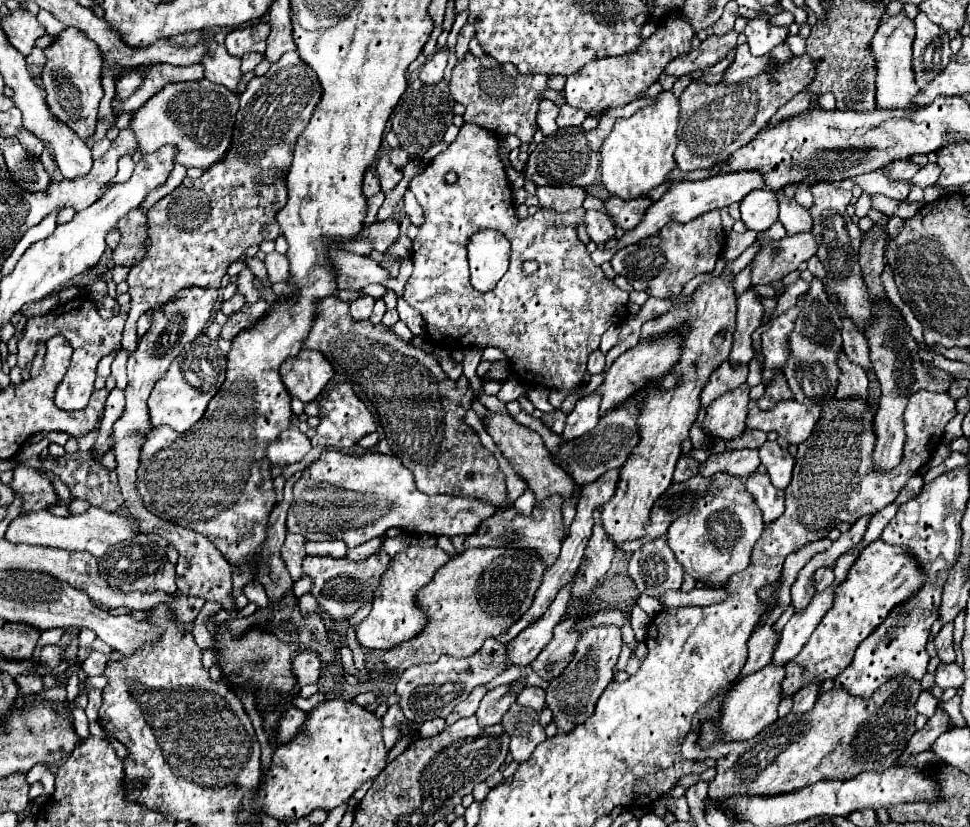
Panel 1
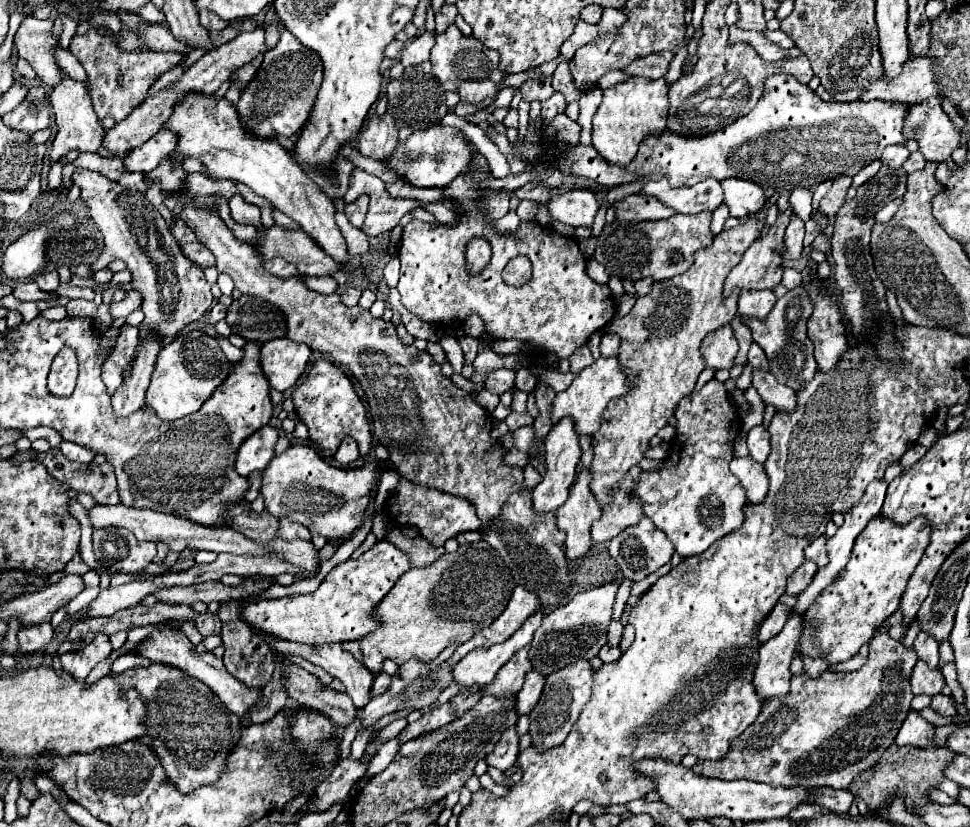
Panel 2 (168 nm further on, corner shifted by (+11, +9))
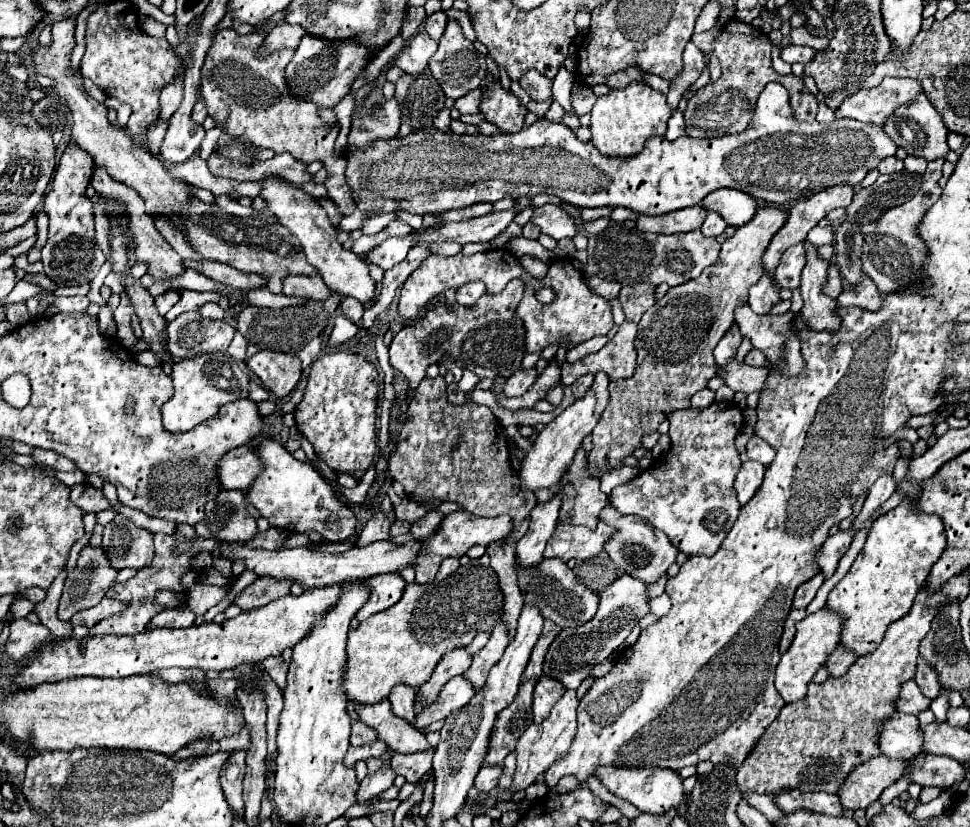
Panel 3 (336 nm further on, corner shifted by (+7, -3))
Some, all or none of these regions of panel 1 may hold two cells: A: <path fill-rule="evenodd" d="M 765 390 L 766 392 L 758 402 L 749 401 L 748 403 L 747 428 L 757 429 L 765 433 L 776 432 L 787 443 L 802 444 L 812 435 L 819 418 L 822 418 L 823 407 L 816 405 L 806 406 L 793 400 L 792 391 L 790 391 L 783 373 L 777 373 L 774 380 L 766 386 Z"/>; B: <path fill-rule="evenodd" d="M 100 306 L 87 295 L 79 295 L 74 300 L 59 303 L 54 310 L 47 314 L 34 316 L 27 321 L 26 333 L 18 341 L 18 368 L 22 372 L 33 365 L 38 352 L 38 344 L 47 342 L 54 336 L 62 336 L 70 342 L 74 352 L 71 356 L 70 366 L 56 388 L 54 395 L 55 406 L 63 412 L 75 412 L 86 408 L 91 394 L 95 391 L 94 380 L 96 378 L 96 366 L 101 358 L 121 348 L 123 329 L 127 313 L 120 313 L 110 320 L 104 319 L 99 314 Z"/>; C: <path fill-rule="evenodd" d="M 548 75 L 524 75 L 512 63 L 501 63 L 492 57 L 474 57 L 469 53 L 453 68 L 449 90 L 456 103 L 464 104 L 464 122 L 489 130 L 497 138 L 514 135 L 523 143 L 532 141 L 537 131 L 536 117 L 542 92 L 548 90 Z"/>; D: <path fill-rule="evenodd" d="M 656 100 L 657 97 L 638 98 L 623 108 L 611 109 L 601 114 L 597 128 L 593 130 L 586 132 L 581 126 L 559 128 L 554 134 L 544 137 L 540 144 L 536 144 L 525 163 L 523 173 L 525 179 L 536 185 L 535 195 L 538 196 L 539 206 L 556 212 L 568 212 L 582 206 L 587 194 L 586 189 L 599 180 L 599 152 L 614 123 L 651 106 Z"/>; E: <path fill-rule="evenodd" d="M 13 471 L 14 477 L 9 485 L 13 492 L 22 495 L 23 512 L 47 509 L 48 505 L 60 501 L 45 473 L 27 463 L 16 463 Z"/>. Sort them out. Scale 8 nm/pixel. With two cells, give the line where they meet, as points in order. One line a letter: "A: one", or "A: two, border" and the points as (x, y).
A: two, border (792, 400), (778, 401), (767, 410), (760, 409), (757, 404), (758, 402)
B: one
C: one
D: two, border (536, 187), (538, 185), (578, 185), (585, 189)
E: one

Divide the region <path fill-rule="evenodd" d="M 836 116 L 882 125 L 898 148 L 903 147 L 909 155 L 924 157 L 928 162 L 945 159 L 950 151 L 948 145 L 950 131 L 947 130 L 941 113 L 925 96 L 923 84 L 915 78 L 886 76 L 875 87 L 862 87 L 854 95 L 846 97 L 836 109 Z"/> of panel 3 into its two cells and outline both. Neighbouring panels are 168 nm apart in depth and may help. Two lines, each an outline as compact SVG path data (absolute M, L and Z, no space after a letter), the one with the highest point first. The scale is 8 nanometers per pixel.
M886 76L877 86L862 87L846 97L836 109L836 116L884 126L895 109L922 94L923 84L918 79Z
M925 94L918 95L910 104L901 105L895 109L893 115L889 116L884 123L883 129L895 141L897 147L903 147L906 153L914 157L924 157L928 162L945 159L949 153L947 126L943 121L941 113L935 109Z

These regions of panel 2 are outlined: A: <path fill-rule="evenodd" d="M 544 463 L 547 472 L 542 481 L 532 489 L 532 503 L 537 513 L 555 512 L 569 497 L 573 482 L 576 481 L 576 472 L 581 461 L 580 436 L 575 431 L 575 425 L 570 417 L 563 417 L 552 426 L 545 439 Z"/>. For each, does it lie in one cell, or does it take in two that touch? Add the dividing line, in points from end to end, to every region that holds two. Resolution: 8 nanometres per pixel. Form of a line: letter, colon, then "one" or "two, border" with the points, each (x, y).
A: one

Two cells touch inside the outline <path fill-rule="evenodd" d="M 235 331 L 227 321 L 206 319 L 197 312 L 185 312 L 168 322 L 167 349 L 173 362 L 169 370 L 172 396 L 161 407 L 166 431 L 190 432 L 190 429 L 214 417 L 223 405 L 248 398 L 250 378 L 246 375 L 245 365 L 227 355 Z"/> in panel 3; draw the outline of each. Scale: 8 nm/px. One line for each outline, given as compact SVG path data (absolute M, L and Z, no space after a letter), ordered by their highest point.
M185 312L168 322L167 349L173 362L202 353L227 352L235 331L227 321L206 319L197 312Z
M226 351L202 353L172 362L169 370L172 396L161 407L164 429L172 433L190 432L190 429L214 417L223 405L248 398L250 378L246 372L245 365L233 360Z

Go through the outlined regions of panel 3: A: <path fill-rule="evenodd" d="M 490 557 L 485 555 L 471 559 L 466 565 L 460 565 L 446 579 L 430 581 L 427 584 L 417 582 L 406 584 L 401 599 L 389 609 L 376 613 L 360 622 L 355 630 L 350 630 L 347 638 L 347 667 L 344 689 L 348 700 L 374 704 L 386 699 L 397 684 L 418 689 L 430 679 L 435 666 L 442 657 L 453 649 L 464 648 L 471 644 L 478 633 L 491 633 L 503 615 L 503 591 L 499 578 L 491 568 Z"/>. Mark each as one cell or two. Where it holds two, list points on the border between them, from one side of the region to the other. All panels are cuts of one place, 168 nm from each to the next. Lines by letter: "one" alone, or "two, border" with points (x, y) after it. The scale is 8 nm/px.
A: one

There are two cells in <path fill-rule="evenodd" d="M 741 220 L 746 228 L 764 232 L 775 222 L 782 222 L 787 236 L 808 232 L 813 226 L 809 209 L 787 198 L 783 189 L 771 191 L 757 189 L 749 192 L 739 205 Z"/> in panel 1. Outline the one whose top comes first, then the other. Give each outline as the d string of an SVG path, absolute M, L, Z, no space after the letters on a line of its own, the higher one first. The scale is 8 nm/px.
M757 189L749 192L739 206L741 220L746 228L758 234L779 221L778 199L771 190Z
M783 189L773 191L773 194L778 199L779 221L786 228L787 236L810 231L813 220L809 209L798 204L796 200L787 198Z

